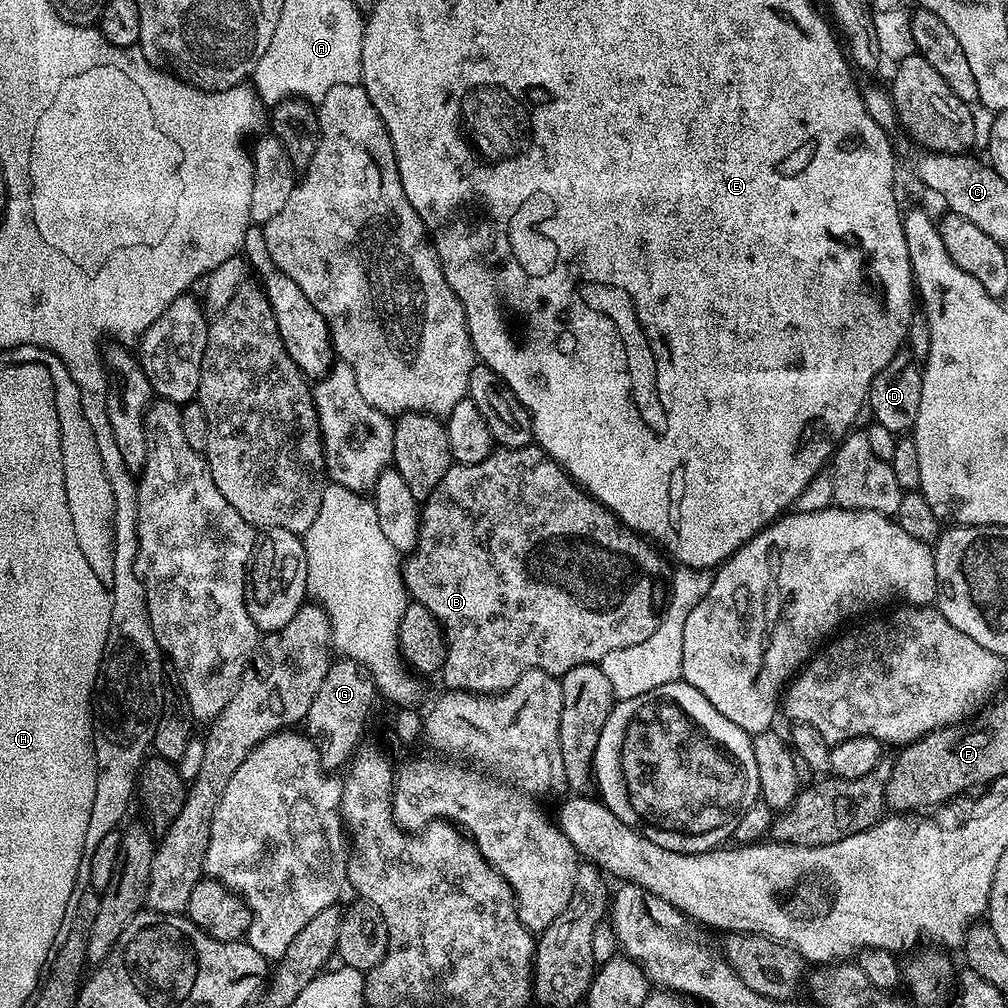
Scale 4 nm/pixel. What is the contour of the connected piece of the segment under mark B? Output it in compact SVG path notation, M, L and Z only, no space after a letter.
M535 443L525 448L493 450L477 464L453 463L438 482L436 489L423 501L420 510L418 542L403 561L405 589L413 601L426 606L444 629L446 658L442 669L444 688L454 692L499 694L505 692L526 670L537 668L554 677L565 676L574 666L599 662L610 650L622 650L638 642L646 642L654 634L658 609L666 596L665 557L645 537L624 527L609 508L604 508L589 496L563 468L553 462Z

